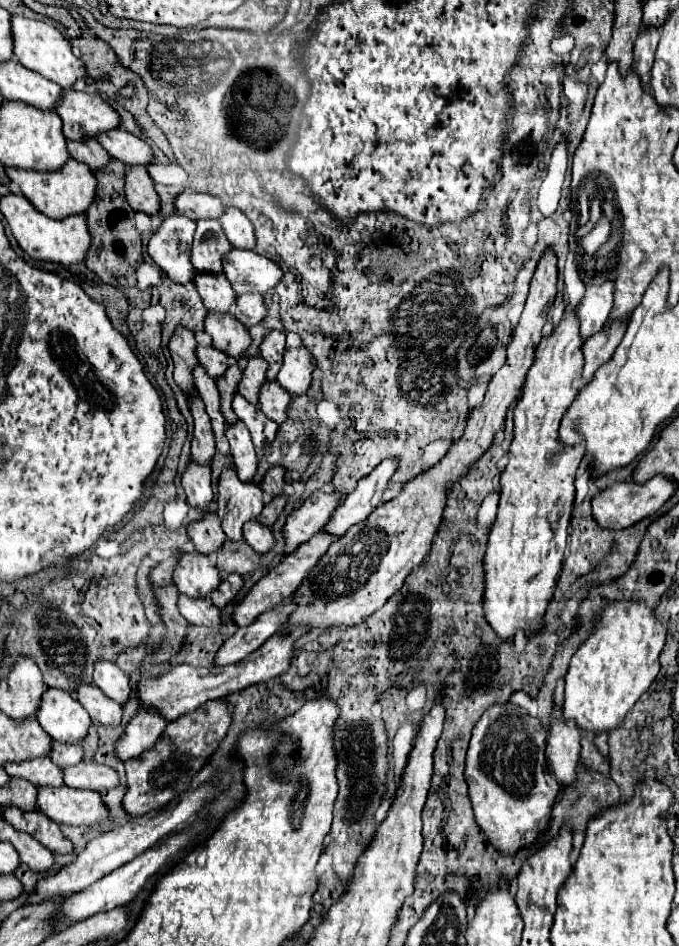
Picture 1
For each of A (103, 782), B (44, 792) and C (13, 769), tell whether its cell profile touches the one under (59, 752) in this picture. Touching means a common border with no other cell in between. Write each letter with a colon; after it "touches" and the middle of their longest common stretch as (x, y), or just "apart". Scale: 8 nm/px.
A: touches (72, 764)
B: apart
C: touches (54, 762)

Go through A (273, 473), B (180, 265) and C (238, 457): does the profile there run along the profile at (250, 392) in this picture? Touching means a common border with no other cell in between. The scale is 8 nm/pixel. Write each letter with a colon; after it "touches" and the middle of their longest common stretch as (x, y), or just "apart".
A: apart
B: apart
C: apart

